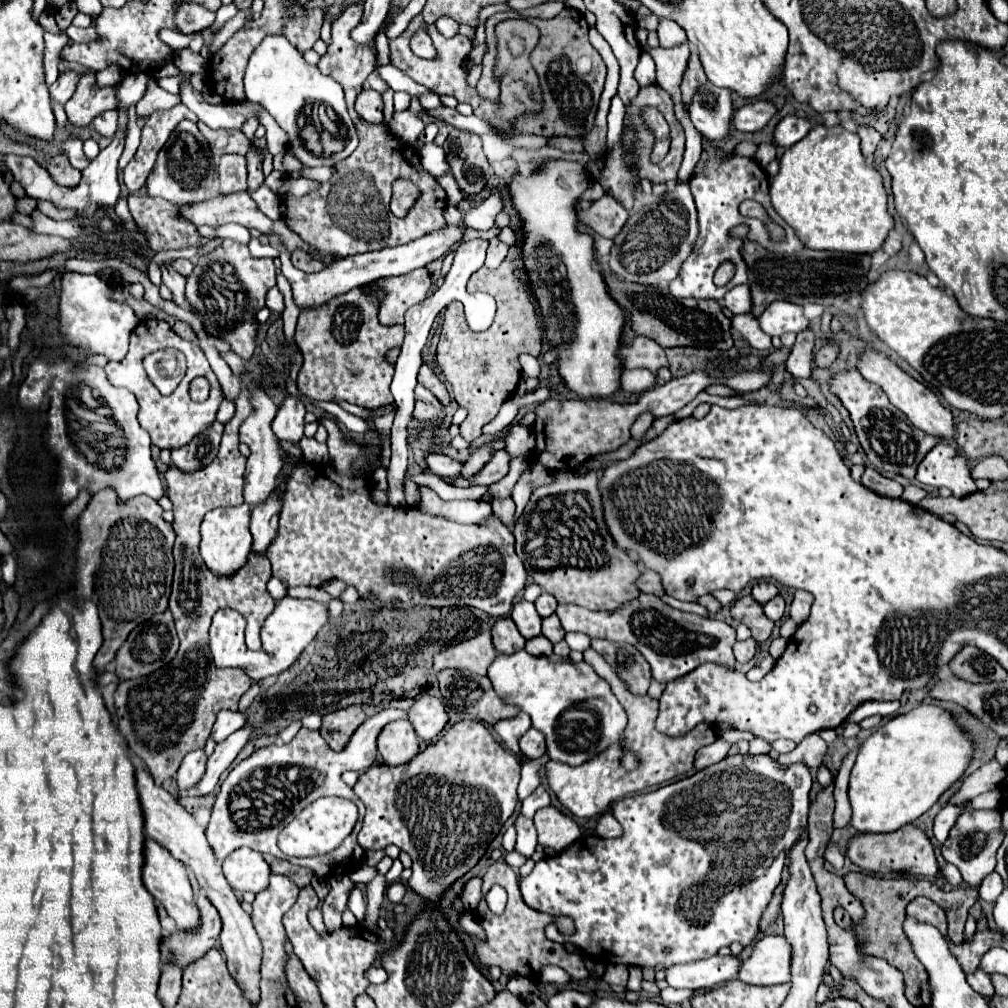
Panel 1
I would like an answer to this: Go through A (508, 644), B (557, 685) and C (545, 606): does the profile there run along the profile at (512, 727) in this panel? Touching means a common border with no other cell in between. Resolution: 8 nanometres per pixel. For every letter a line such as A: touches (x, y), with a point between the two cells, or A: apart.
A: apart
B: touches (528, 715)
C: apart

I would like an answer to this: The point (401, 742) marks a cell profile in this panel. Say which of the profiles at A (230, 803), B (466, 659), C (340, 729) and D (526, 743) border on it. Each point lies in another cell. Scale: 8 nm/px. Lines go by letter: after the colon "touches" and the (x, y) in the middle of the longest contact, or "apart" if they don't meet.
A: touches (380, 732)
B: apart
C: apart
D: apart

